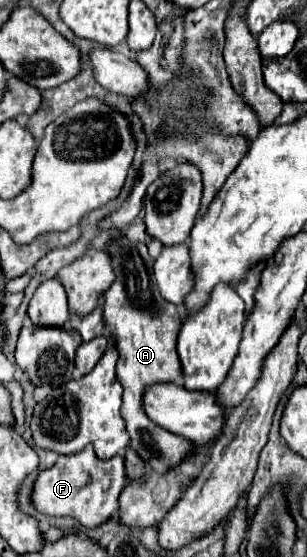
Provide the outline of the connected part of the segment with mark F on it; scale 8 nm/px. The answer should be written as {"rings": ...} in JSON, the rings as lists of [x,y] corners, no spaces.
{"rings":[[[86,446],[78,454],[60,456],[52,468],[38,474],[34,484],[32,502],[38,512],[48,516],[70,516],[86,528],[96,528],[110,516],[118,514],[118,496],[128,484],[124,456],[114,456],[108,460],[96,458],[94,450]]]}

